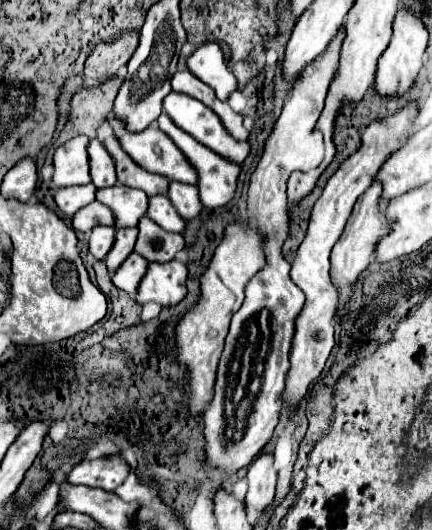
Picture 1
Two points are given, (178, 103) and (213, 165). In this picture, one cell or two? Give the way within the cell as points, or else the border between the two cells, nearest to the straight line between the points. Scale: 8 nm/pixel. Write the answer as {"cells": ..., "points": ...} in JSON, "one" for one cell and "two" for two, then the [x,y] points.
{"cells":"two","points":[[163,112],[166,112],[168,117],[180,129],[192,135],[194,139],[197,139],[208,149],[215,151],[220,157],[233,163]]}

